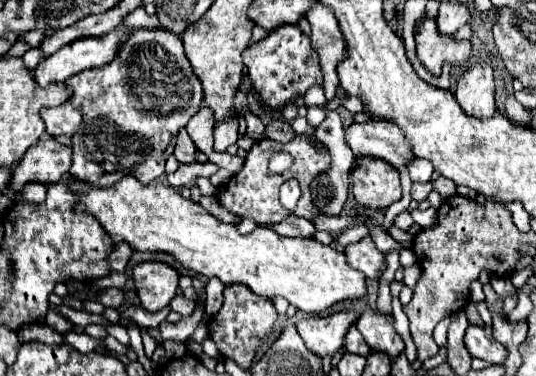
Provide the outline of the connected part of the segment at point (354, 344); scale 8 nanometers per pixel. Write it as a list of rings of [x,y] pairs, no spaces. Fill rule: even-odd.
[[[355,326],[347,332],[347,336],[345,336],[345,346],[347,346],[349,352],[359,354],[359,356],[369,356],[369,352],[371,352],[369,344],[365,342],[365,338],[361,336],[361,332],[359,332]]]

